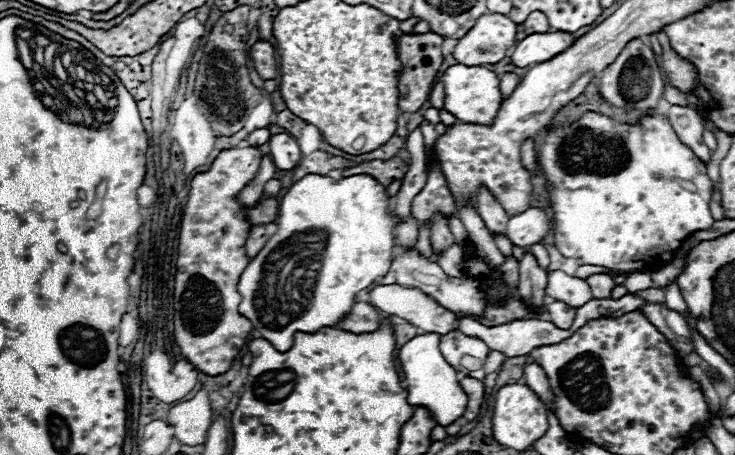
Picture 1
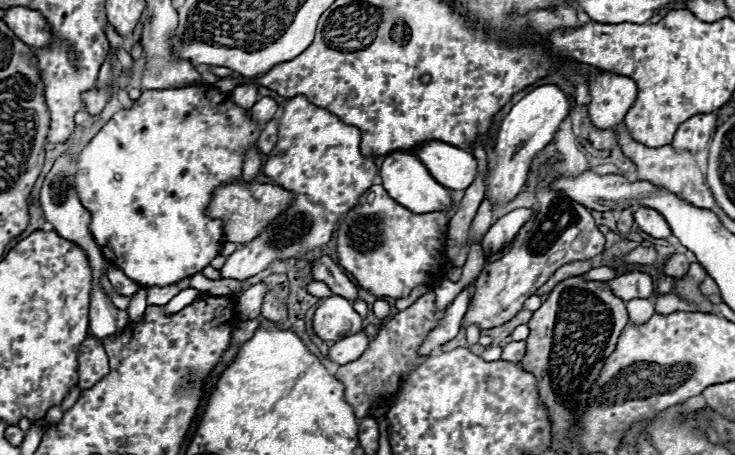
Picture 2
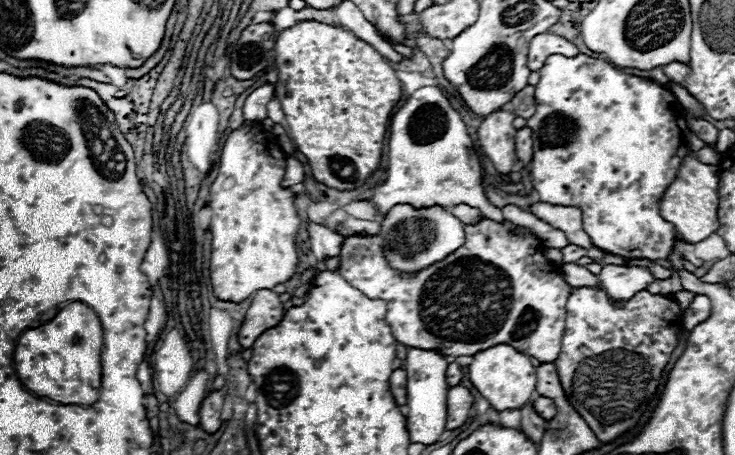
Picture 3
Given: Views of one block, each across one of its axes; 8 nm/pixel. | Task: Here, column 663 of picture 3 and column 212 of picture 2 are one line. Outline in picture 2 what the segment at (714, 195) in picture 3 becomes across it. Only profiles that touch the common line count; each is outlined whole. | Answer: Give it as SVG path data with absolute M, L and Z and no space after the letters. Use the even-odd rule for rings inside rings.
M238 180L236 184L220 186L214 192L212 204L208 206L208 216L224 220L226 242L246 244L246 242L252 242L254 238L258 238L268 224L272 224L282 212L286 212L290 208L292 202L294 202L294 194L284 190L282 186L246 184L244 180Z

